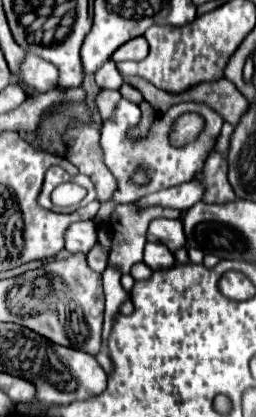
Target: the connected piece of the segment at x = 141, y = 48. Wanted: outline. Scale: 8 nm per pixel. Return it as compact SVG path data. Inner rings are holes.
M136 37L134 41L128 41L126 45L118 47L112 55L112 59L118 63L118 61L126 61L126 59L132 59L132 61L140 61L148 55L148 43L144 37Z

